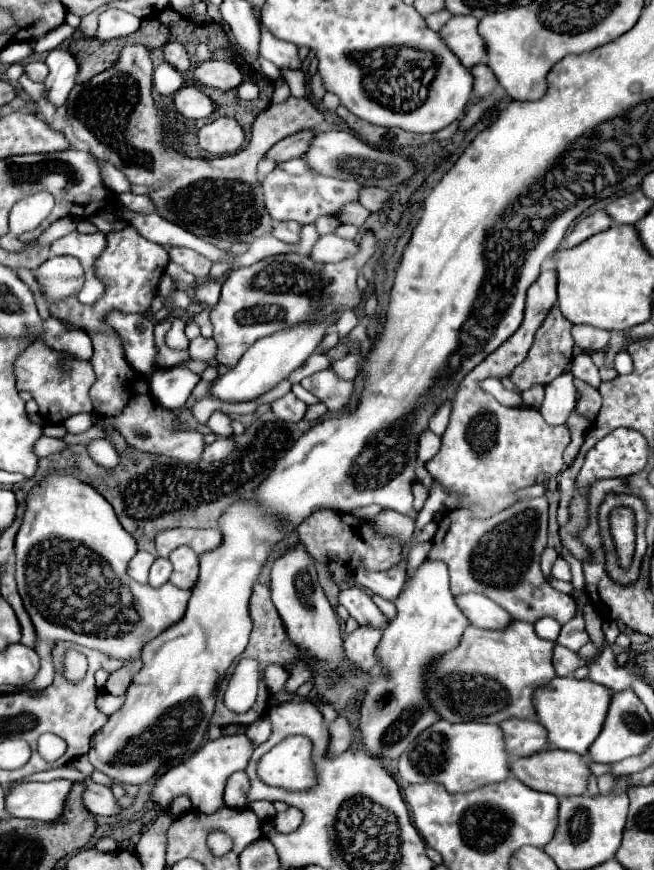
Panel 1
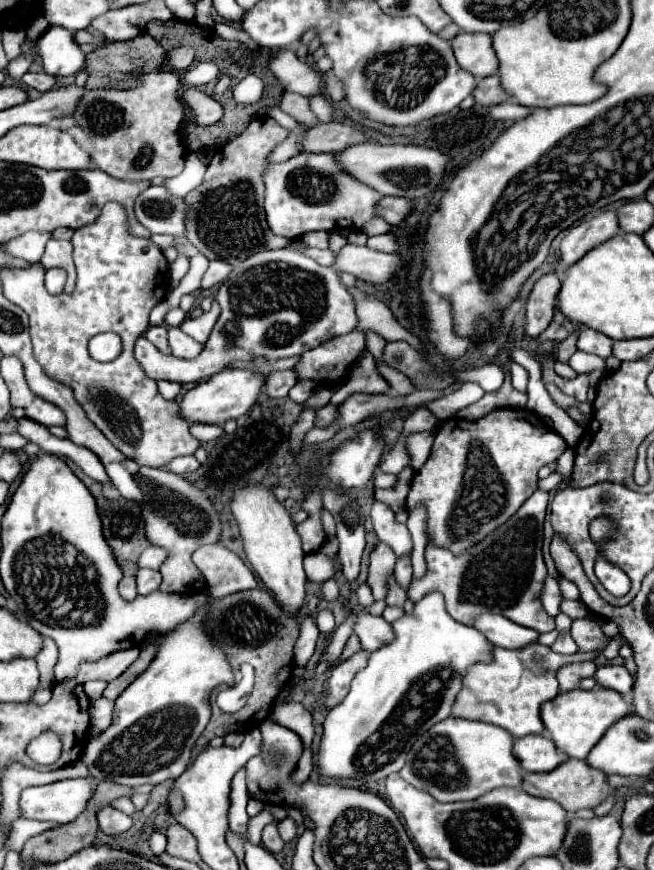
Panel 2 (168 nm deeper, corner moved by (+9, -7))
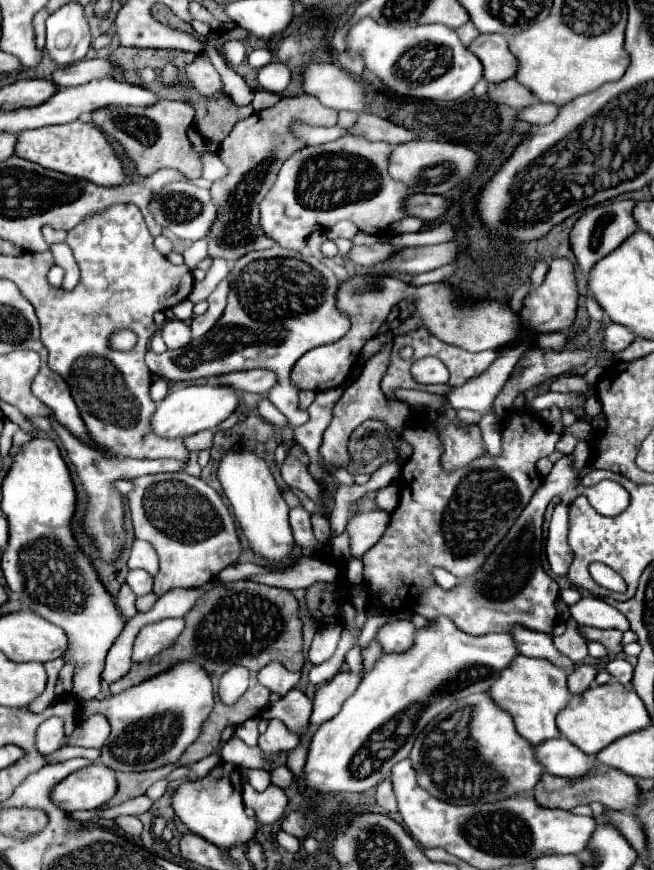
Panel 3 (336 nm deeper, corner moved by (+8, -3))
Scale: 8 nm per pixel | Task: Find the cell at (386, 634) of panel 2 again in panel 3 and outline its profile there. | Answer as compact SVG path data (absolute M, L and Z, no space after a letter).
M391 621L385 623L379 631L377 631L377 641L381 643L381 647L385 649L385 653L397 653L403 649L411 647L411 637L415 633L415 625L411 621Z

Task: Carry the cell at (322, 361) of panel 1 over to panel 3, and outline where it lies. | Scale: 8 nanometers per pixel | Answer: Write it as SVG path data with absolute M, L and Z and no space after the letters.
M251 369L251 371L237 371L237 373L223 375L217 381L231 385L237 391L267 393L277 383L277 375L273 371L267 371L267 369Z

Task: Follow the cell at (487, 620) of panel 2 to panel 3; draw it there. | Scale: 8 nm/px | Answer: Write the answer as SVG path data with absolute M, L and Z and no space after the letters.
M515 625L509 633L513 635L513 641L515 641L517 651L521 655L527 655L527 657L543 657L543 659L547 657L549 661L553 661L555 665L559 665L559 667L563 667L567 671L575 667L573 661L569 661L567 657L563 657L563 655L557 653L557 649L553 647L551 635L539 633L539 631L531 631L531 629L523 629L519 625Z

